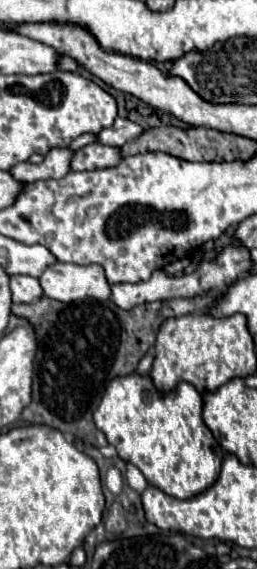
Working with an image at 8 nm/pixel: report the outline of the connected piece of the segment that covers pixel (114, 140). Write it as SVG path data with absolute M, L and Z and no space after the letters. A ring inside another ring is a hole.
M117 117L109 129L101 129L101 133L97 133L97 141L103 145L121 147L125 141L133 141L133 137L139 137L141 133L143 133L143 127L131 123L129 119Z

